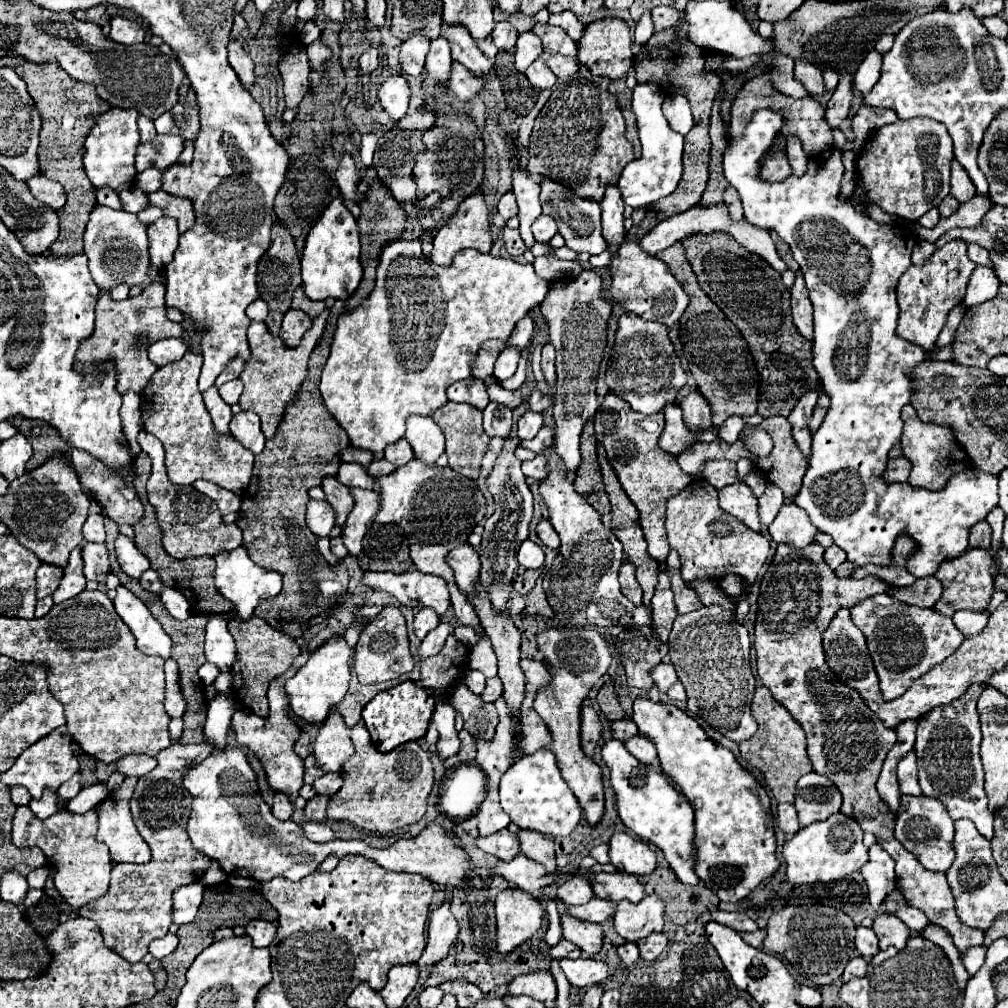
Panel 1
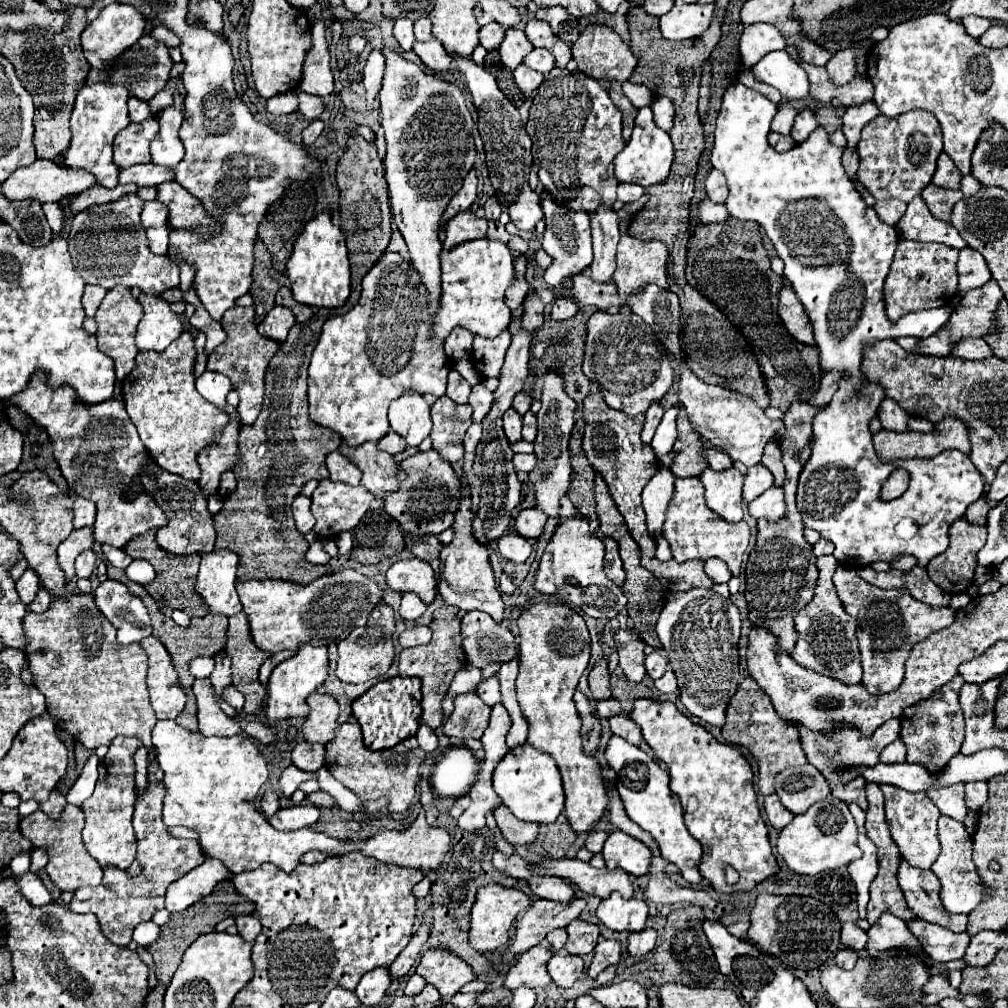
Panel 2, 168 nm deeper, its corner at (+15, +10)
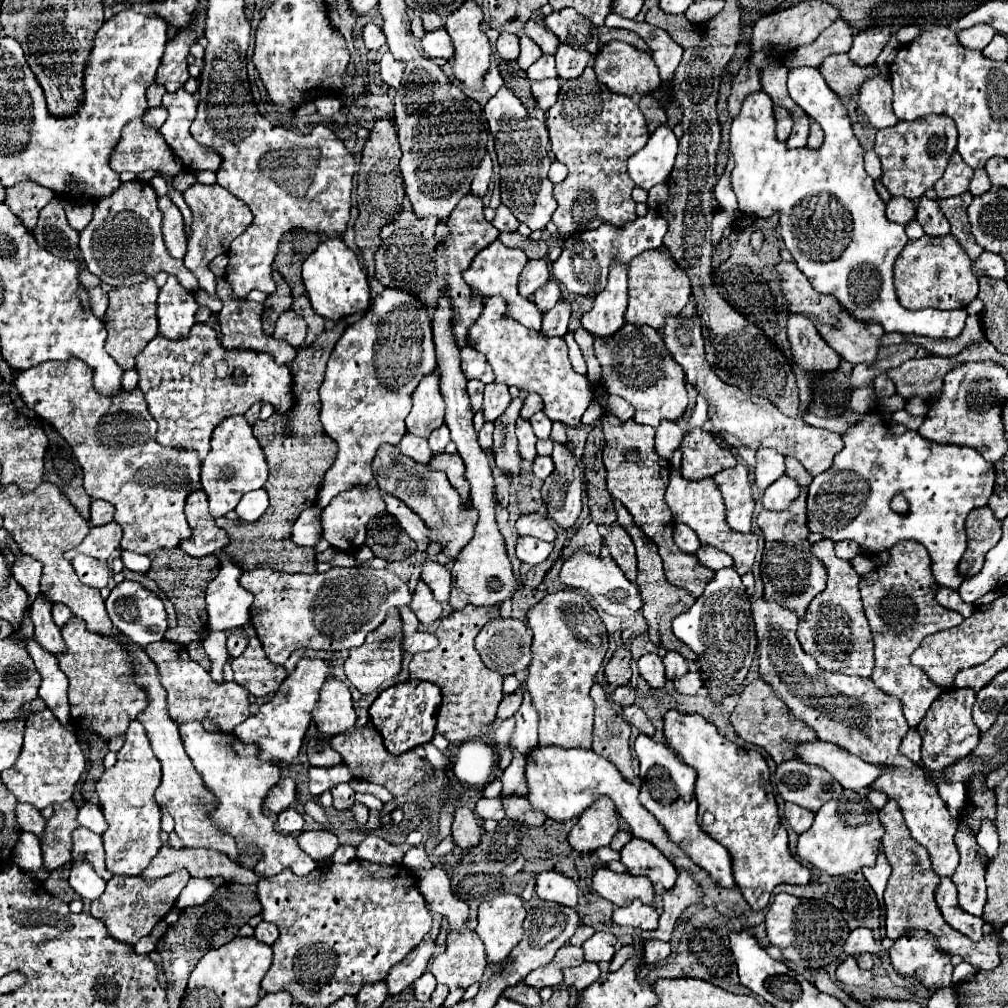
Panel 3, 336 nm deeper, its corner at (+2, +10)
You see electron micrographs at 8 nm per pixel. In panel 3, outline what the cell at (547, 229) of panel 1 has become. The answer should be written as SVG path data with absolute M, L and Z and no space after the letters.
M500 87L498 93L488 99L484 113L496 143L496 155L500 163L502 203L514 213L520 223L526 223L532 231L544 229L556 209L556 201L552 197L554 185L548 181L550 139L546 125L530 117L526 107L508 87Z

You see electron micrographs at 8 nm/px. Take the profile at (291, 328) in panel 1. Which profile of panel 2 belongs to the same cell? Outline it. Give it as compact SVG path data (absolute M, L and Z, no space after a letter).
M275 305L275 307L267 313L267 317L259 323L259 333L261 333L263 337L269 337L269 339L273 339L273 341L283 343L283 341L287 339L287 333L289 333L289 329L291 329L293 325L295 325L295 317L293 317L291 309Z

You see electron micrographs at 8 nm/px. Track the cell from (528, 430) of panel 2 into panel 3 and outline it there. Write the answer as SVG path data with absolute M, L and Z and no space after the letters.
M538 411L536 415L530 417L530 423L534 427L534 433L538 439L548 439L550 437L550 427L552 427L552 421L546 417L544 411Z

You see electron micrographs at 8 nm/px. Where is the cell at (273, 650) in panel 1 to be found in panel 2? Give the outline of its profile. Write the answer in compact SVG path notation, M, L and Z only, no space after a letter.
M241 611L229 617L229 637L223 649L231 657L233 685L239 693L245 695L245 713L257 713L265 699L265 687L259 683L259 667L269 657L259 651L249 633L247 615Z

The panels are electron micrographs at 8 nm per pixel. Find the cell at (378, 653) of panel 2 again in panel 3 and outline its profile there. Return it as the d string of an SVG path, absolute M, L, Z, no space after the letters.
M390 609L390 613L386 615L386 621L378 629L370 631L366 635L364 645L350 649L350 657L344 663L344 673L346 673L348 681L360 693L372 693L386 679L396 677L400 673L400 665L402 665L402 619L400 619L398 609Z

